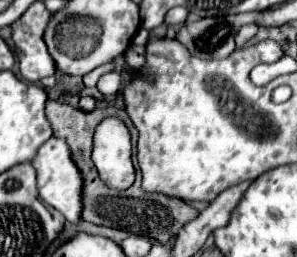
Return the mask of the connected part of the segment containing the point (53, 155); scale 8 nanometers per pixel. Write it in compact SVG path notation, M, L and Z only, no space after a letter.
M50 138L36 152L32 166L36 168L36 186L38 186L38 194L44 200L44 204L54 206L58 212L64 214L66 220L78 222L80 212L82 212L82 174L70 158L68 144L60 138Z

